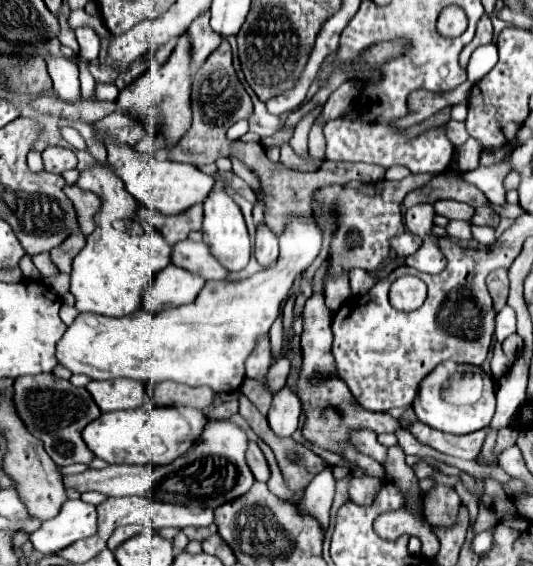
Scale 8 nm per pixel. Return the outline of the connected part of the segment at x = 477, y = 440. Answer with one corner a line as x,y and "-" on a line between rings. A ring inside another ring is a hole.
414,421
402,429
410,431
420,443
430,445
432,449
436,449
440,453
450,453
450,455
462,457
462,459
476,459
480,455
480,449
482,449
482,443
486,437
486,431
468,433
468,435
448,435
448,433
432,429
420,421

